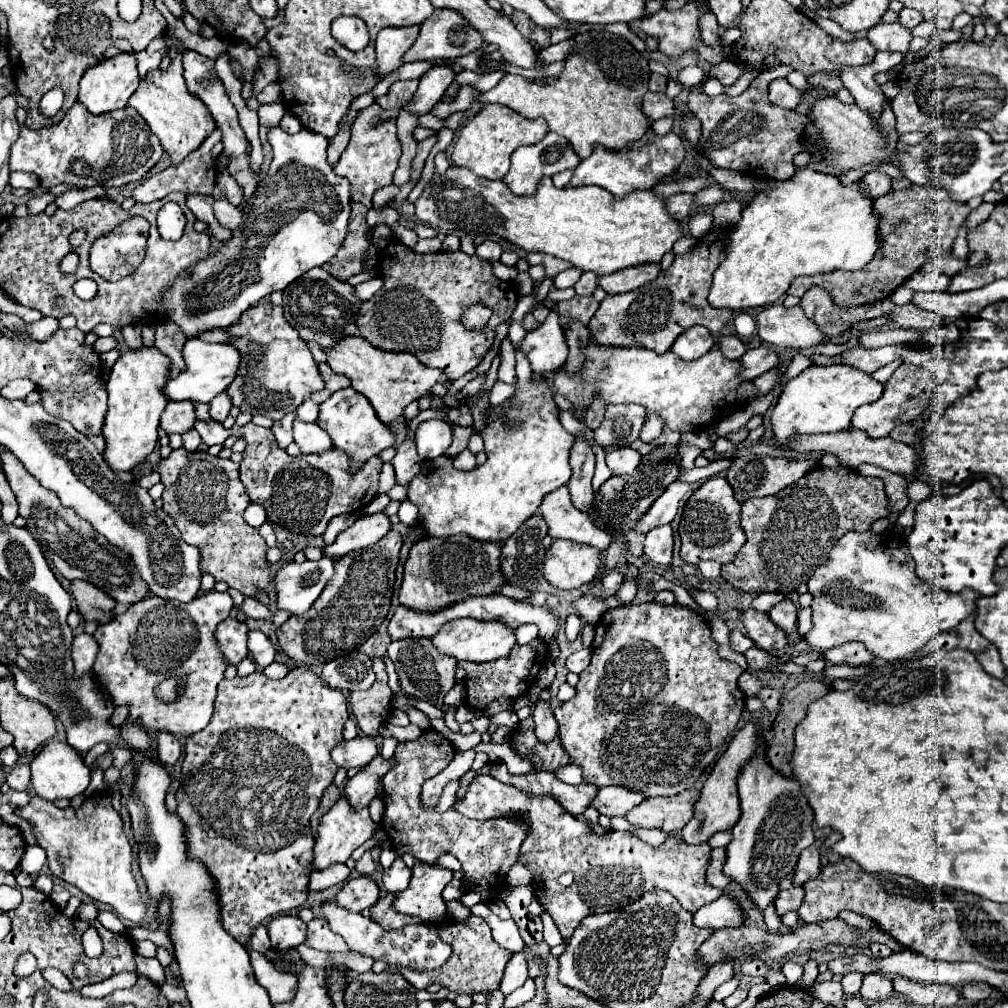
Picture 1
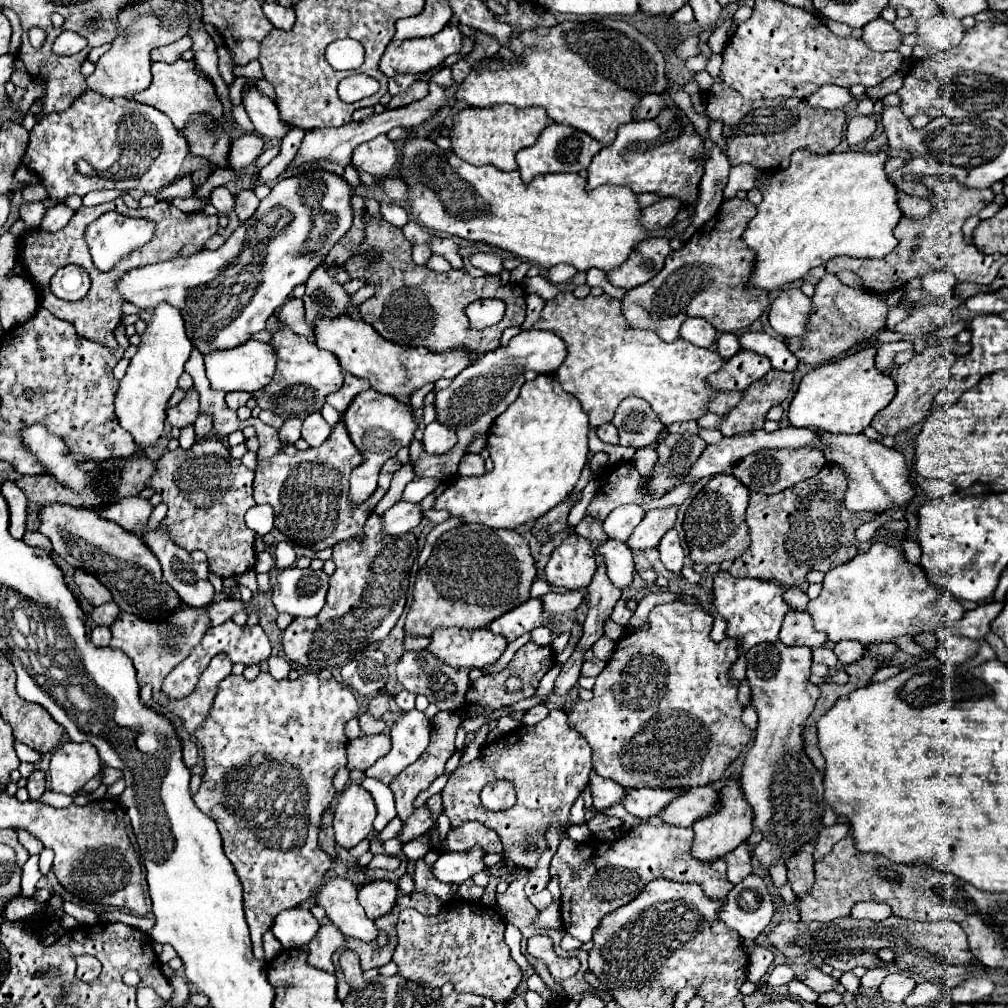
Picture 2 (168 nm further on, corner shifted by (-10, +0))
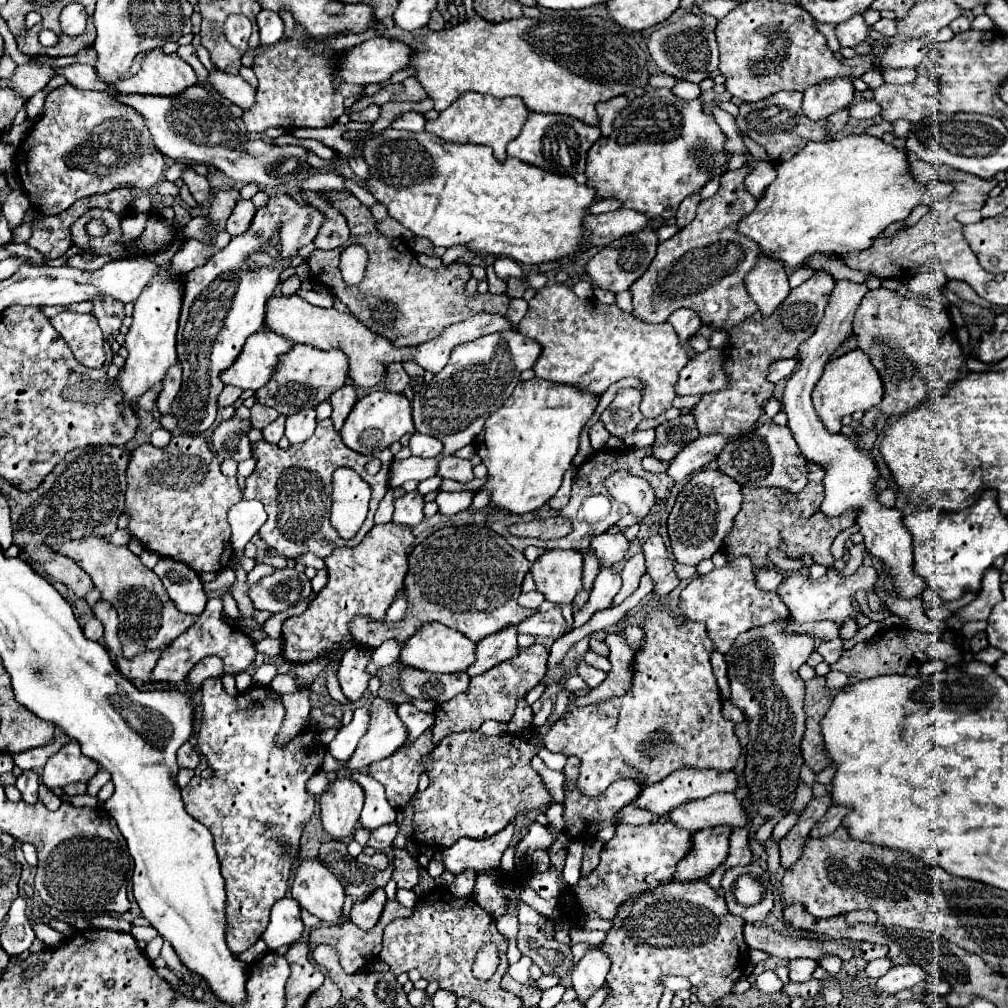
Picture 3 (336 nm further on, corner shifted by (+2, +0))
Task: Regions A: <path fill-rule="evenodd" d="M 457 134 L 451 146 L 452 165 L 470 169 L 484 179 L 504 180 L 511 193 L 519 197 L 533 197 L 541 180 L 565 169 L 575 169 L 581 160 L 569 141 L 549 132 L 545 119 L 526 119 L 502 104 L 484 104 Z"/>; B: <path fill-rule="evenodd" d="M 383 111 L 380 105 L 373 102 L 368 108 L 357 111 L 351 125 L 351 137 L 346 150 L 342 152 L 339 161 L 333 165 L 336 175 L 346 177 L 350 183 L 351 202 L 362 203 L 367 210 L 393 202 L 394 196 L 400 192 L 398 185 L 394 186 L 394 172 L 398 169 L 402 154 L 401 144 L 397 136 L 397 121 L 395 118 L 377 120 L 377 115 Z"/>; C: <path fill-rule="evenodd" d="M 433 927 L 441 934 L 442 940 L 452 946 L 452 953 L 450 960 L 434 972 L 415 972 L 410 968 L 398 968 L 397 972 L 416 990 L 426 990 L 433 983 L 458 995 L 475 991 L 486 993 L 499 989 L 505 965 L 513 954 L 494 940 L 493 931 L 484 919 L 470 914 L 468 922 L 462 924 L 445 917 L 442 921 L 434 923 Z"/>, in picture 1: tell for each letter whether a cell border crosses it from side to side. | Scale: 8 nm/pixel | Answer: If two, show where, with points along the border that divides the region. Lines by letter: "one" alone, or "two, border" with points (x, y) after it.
A: two, border (548, 131), (537, 143), (521, 145), (510, 156), (510, 164), (503, 179)
B: two, border (392, 184), (382, 186), (372, 196), (373, 206)
C: one

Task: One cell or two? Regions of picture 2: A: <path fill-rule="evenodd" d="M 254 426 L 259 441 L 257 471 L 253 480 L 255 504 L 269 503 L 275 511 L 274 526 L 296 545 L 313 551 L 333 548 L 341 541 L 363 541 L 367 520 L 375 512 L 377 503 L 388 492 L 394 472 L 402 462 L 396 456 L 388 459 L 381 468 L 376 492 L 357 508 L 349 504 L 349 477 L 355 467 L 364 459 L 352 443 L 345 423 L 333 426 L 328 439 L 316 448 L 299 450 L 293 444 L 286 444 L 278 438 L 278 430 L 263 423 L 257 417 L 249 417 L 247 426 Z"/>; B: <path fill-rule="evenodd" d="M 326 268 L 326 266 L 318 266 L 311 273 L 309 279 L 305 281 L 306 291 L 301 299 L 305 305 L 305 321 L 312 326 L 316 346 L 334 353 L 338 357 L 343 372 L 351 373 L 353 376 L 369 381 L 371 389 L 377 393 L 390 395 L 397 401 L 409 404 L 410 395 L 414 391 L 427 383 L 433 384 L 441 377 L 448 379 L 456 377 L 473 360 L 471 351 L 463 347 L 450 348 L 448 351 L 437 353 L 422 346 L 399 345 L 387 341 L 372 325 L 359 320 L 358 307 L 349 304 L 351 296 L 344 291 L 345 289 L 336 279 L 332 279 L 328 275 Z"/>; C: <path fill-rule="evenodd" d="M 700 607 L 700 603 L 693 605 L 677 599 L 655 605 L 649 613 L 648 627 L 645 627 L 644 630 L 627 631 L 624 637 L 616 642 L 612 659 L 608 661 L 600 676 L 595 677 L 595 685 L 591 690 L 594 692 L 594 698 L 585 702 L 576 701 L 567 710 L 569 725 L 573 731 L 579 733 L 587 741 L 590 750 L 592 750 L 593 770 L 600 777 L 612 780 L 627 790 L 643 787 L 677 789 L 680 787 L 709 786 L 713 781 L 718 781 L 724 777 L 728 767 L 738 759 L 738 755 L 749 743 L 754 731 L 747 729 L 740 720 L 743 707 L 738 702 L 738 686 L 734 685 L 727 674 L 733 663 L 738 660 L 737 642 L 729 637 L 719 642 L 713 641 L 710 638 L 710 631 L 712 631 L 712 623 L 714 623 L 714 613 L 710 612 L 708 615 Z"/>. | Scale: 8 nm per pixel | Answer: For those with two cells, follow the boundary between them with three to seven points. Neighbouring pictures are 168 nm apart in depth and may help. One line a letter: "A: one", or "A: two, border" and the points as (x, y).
A: one
B: two, border (357, 317), (347, 313), (332, 317), (321, 316), (313, 326)
C: one

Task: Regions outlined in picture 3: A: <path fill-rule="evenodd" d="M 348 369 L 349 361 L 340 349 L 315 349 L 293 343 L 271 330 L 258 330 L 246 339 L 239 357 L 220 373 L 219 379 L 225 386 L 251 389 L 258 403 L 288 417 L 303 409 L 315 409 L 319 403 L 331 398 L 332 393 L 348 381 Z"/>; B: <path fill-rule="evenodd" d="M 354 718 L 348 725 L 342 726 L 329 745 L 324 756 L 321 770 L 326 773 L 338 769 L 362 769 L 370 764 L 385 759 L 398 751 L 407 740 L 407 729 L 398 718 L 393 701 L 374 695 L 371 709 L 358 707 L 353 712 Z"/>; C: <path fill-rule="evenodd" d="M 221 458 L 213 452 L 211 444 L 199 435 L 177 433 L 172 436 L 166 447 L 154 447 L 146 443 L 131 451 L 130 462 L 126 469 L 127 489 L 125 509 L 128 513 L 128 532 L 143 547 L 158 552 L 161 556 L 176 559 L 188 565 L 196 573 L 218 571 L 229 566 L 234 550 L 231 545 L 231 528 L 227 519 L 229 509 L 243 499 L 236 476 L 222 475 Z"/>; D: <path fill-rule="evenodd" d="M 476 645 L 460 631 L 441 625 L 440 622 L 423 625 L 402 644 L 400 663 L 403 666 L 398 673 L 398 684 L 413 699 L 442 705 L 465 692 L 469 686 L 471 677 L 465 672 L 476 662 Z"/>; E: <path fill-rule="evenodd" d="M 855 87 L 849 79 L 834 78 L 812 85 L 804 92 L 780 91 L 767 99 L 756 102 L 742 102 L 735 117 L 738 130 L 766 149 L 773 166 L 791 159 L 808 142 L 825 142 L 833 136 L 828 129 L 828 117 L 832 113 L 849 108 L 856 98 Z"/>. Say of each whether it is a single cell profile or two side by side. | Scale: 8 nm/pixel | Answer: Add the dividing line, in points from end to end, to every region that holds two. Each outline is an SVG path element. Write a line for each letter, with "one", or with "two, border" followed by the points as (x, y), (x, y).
A: two, border (293, 343), (288, 350), (282, 352), (277, 357), (274, 371), (267, 382), (254, 391)
B: two, border (369, 710), (369, 724), (357, 742), (352, 754), (343, 761), (327, 752)
C: one
D: two, border (403, 665), (415, 666), (432, 673), (450, 673), (460, 670), (464, 672)
E: two, border (803, 92), (801, 109), (814, 120), (823, 117), (827, 118)

